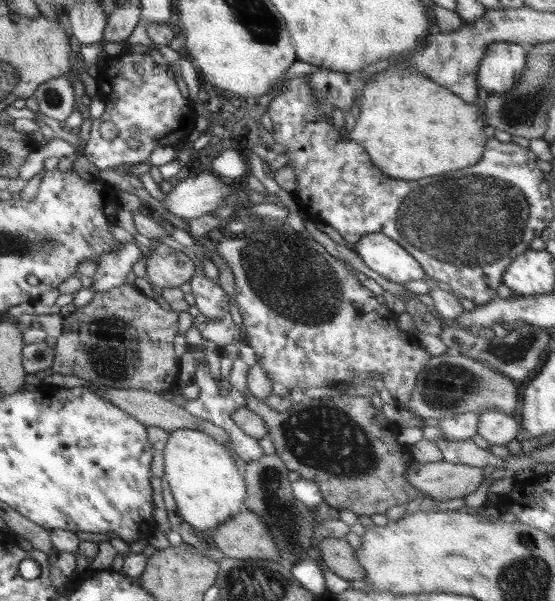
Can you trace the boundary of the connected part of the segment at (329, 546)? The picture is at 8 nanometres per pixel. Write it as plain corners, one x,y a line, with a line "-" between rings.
346,538
324,539
319,543
320,556
330,571
348,581
361,580
366,576
364,567
356,561
354,548

